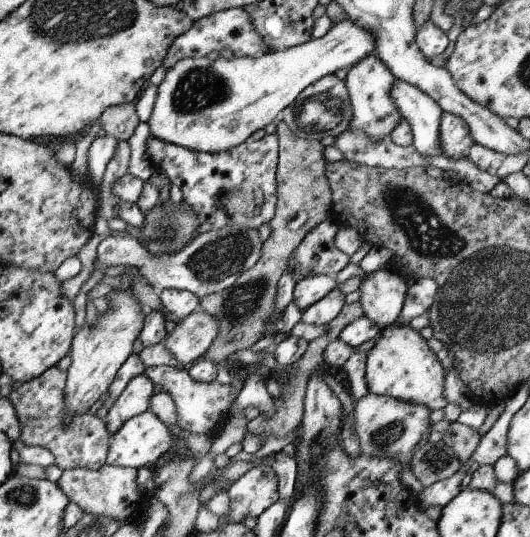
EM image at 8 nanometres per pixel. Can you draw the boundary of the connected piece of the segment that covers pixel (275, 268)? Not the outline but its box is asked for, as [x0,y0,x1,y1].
[199,118,332,365]

